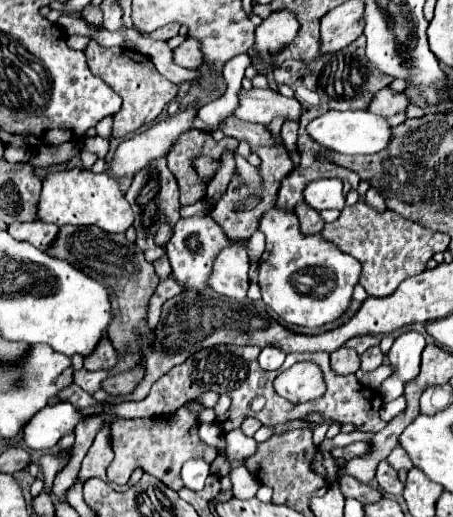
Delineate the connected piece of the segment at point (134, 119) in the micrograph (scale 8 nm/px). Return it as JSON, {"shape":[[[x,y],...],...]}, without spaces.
{"shape":[[[90,40],[84,54],[88,58],[92,74],[100,80],[106,80],[106,84],[112,86],[112,90],[122,98],[122,108],[118,114],[114,114],[114,138],[124,138],[142,128],[144,124],[152,122],[170,104],[170,100],[178,96],[178,86],[166,80],[156,70],[156,66],[152,66],[152,60],[144,58],[144,54],[140,52],[134,52],[124,46],[104,48],[98,42]]]}

